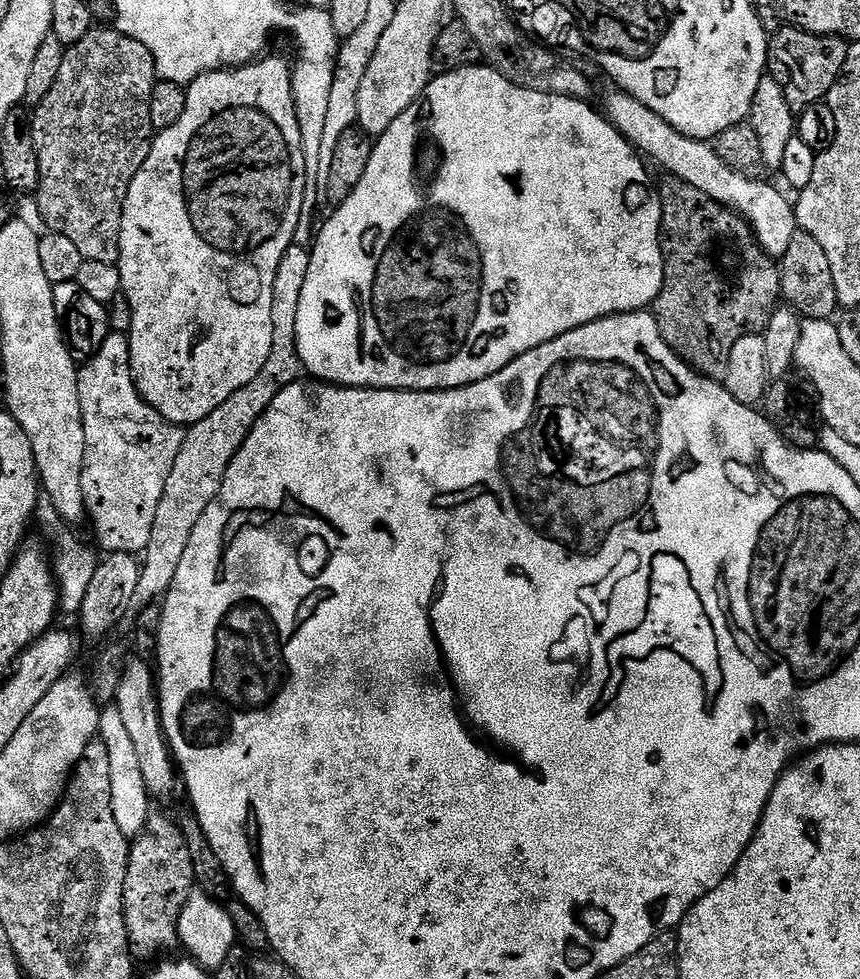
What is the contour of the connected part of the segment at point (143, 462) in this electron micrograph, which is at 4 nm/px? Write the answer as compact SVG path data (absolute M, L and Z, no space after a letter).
M109 331L100 348L83 361L79 369L78 394L82 402L82 426L86 430L86 458L82 466L82 498L87 519L92 520L96 531L95 543L104 552L143 553L150 542L150 530L154 530L154 513L162 502L162 490L166 490L166 478L174 470L174 458L182 450L185 429L172 424L158 410L154 410L140 396L132 377L130 350L125 333Z

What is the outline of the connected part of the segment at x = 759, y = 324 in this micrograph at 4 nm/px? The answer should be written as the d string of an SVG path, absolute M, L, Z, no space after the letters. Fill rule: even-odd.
M665 175L664 181L659 181L658 191L660 194L660 205L662 206L662 226L660 227L660 245L664 251L664 285L658 294L654 305L654 315L658 322L658 330L674 350L674 354L680 357L689 368L699 372L700 375L708 377L717 382L723 381L726 374L726 362L730 362L730 350L734 350L734 345L747 336L758 336L764 333L766 326L770 326L770 318L775 314L778 305L782 300L780 291L780 269L777 261L766 254L766 250L756 240L752 234L752 227L739 212L732 211L725 204L720 204L710 194L702 194L698 186L690 186L690 182L682 182L682 178Z

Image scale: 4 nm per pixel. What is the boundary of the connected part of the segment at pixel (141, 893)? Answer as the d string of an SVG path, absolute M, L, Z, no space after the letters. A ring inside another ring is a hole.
M153 811L143 832L131 841L128 849L124 917L133 957L155 961L177 951L178 918L196 887L196 864L192 861L187 838L170 817Z

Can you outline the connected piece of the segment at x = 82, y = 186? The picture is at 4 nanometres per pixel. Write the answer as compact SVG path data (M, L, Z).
M94 26L90 30L90 34L86 34L86 38L82 38L82 42L71 45L65 51L62 58L62 70L58 70L58 78L54 82L54 86L50 86L50 94L46 94L46 98L42 98L42 102L35 105L34 111L31 113L34 146L40 167L40 187L36 189L34 199L36 199L37 206L40 207L40 216L48 223L47 227L51 231L66 234L66 238L70 238L70 242L74 242L74 246L78 246L78 254L82 254L84 260L110 262L111 264L116 264L119 261L124 199L130 190L130 182L134 182L134 174L138 174L138 170L142 170L142 162L146 162L152 149L154 129L150 122L150 98L157 82L154 54L150 54L150 50L146 50L146 46L142 46L142 42L122 34L114 26Z

